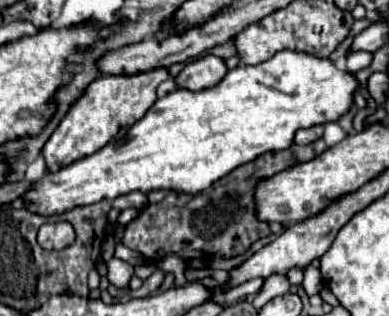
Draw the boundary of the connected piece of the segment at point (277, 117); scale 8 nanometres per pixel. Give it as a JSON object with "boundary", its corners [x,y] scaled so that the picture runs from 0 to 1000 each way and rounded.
{"boundary":[[[717,161],[666,206],[614,206],[584,225],[584,237],[542,282],[450,282],[404,313],[373,370],[332,402],[316,446],[296,440],[249,484],[198,503],[141,547],[116,541],[116,554],[85,573],[75,604],[59,617],[64,655],[80,674],[131,687],[183,668],[188,655],[239,649],[260,630],[285,636],[337,604],[383,611],[388,598],[445,598],[470,611],[512,611],[594,547],[604,528],[650,509],[671,484],[743,472],[763,408],[866,383],[907,332],[907,294],[918,282],[923,269],[902,231],[871,225],[846,187],[820,187],[794,168]]]}

